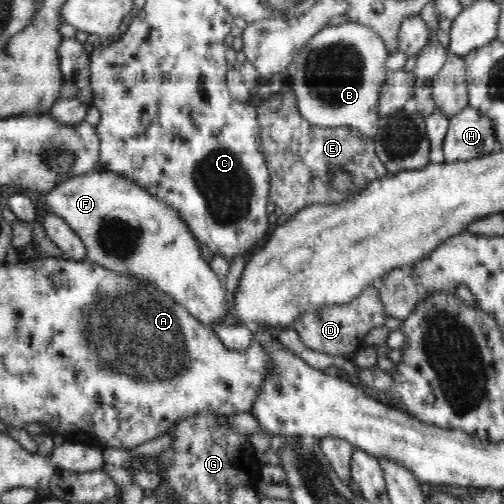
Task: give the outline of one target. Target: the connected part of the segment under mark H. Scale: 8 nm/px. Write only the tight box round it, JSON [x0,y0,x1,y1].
[442,107,500,162]

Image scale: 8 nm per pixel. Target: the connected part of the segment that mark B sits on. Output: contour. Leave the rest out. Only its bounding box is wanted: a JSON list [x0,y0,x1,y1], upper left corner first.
[291,20,389,141]

